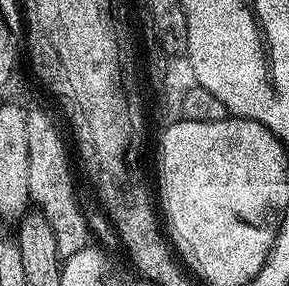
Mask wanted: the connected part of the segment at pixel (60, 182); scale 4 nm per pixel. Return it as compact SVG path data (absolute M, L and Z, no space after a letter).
M33 114L29 122L29 134L26 135L28 144L28 184L29 198L35 208L43 213L50 227L54 227L54 239L58 239L58 251L61 258L67 259L78 251L89 248L88 221L84 218L85 210L73 201L72 189L69 185L68 170L65 168L64 150L56 137L55 129L39 114Z

